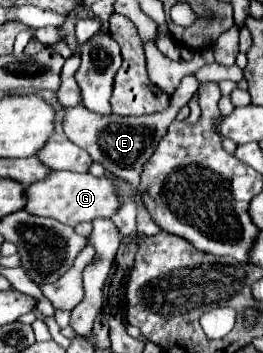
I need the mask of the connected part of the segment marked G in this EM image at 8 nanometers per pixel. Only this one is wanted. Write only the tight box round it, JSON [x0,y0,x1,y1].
[24,172,122,226]

